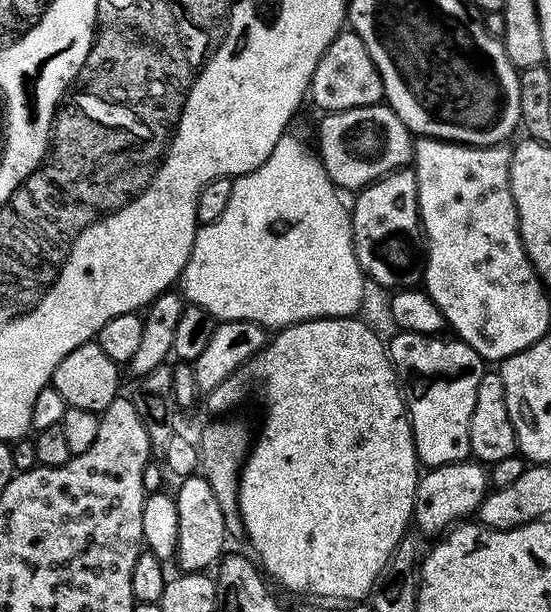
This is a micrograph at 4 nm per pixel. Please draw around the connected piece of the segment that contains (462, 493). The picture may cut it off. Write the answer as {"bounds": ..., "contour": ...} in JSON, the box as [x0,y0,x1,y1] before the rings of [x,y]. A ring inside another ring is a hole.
{"bounds":[412,459,490,533],"contour":[[[475,459],[459,460],[428,468],[416,482],[412,520],[424,532],[443,533],[461,523],[479,509],[484,497],[490,491],[490,472],[483,463]]]}

